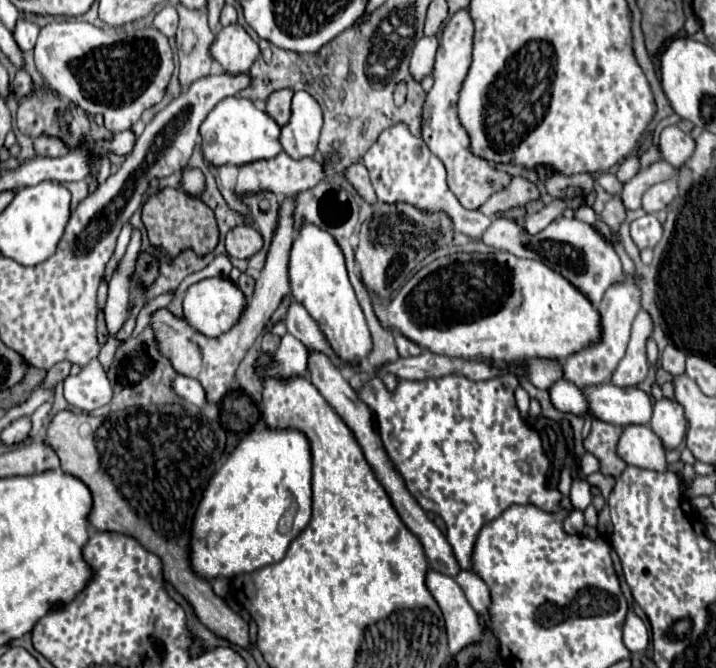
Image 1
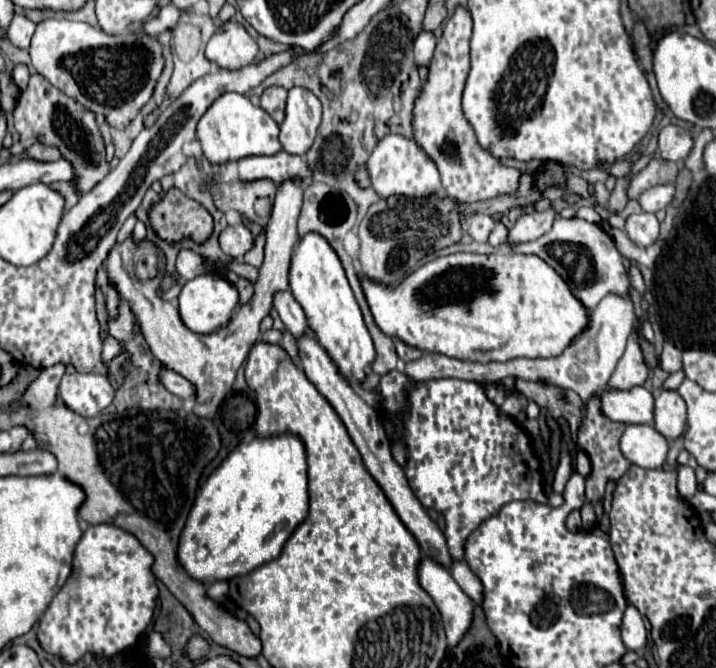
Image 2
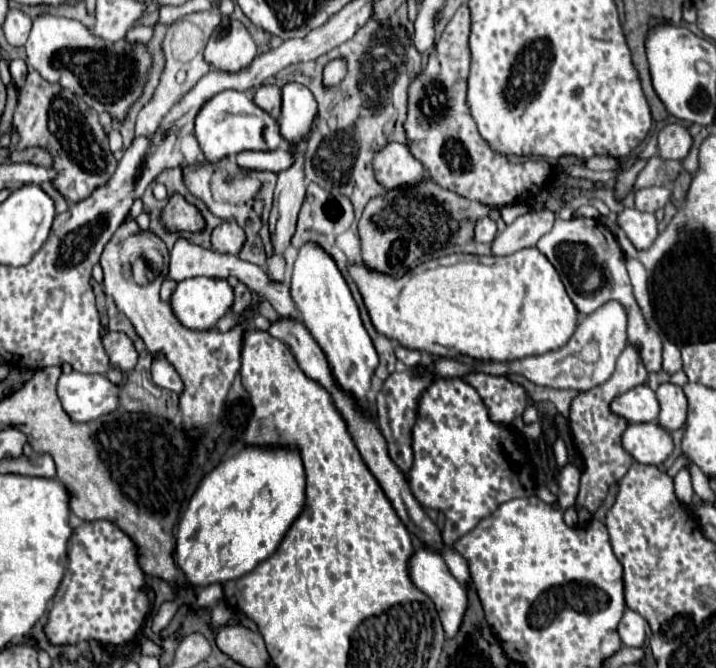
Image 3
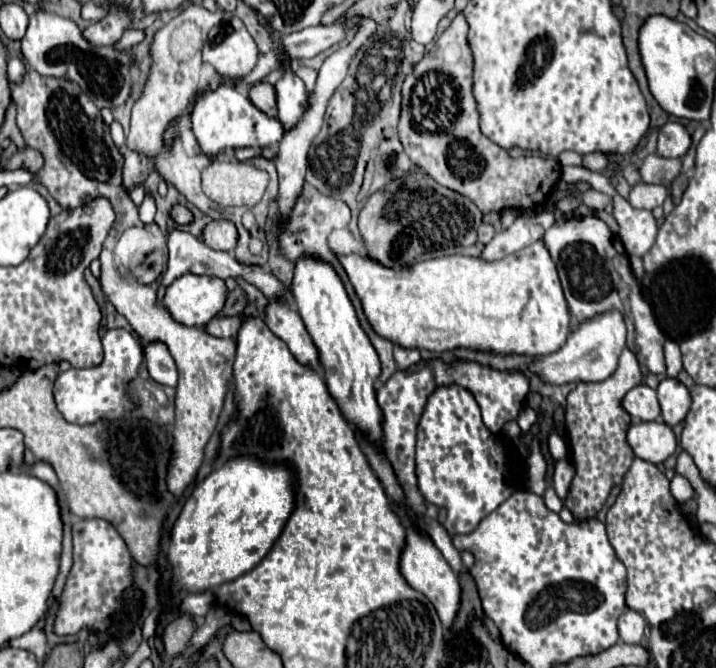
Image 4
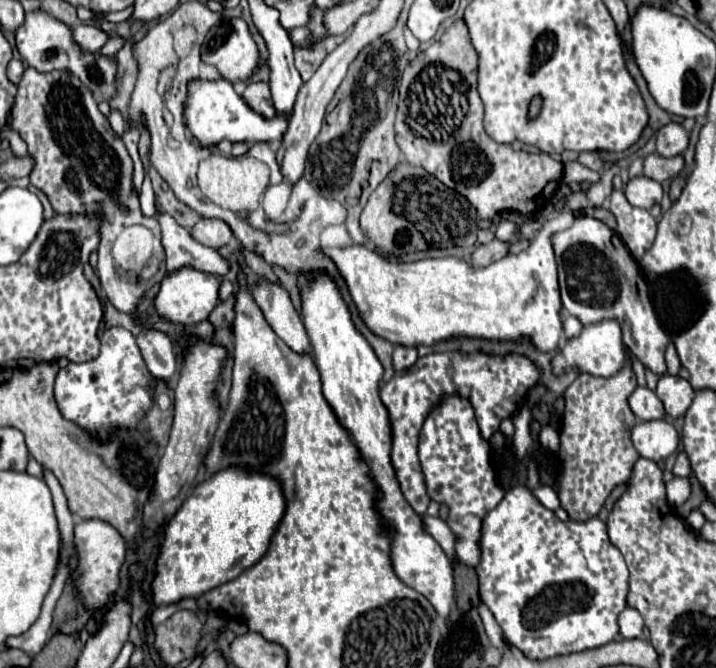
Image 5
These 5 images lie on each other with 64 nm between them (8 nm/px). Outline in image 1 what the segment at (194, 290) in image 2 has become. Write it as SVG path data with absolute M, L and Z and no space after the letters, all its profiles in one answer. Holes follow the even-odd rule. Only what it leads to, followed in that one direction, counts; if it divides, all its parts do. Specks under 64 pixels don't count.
M206 278L206 280L200 280L200 282L192 284L186 290L184 300L182 300L184 320L204 336L220 336L220 334L228 332L238 322L238 318L240 318L240 314L244 310L244 304L246 304L244 294L228 278Z

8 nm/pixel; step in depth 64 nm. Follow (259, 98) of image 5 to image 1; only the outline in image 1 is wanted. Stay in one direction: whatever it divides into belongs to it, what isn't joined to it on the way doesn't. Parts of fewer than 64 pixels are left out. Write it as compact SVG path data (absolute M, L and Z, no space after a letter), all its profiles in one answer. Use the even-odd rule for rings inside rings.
M276 90L268 96L266 100L266 112L280 124L284 126L290 120L290 100L292 100L292 90Z

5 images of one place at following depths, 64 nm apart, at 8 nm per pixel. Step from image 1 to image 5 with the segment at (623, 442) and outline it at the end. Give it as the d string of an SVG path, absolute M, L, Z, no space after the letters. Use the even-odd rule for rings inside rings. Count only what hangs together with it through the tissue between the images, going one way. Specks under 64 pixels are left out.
M668 420L638 422L632 428L632 442L642 458L660 462L678 448L678 432Z

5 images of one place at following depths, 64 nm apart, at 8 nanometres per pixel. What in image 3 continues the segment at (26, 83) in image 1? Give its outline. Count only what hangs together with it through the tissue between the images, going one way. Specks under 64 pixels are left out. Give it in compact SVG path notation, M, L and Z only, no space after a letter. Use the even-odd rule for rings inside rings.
M12 60L10 62L10 74L12 74L12 80L16 82L16 86L24 86L24 80L26 80L26 62L24 60Z

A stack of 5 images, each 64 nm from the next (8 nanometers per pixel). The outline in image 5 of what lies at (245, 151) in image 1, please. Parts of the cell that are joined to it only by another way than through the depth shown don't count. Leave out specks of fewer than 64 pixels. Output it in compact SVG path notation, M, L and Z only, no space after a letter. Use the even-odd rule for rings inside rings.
M224 78L220 80L192 80L188 82L188 96L184 104L184 118L188 130L202 146L214 146L220 140L230 142L280 142L286 128L288 118L276 116L272 120L256 114L242 96L238 96L232 84Z

